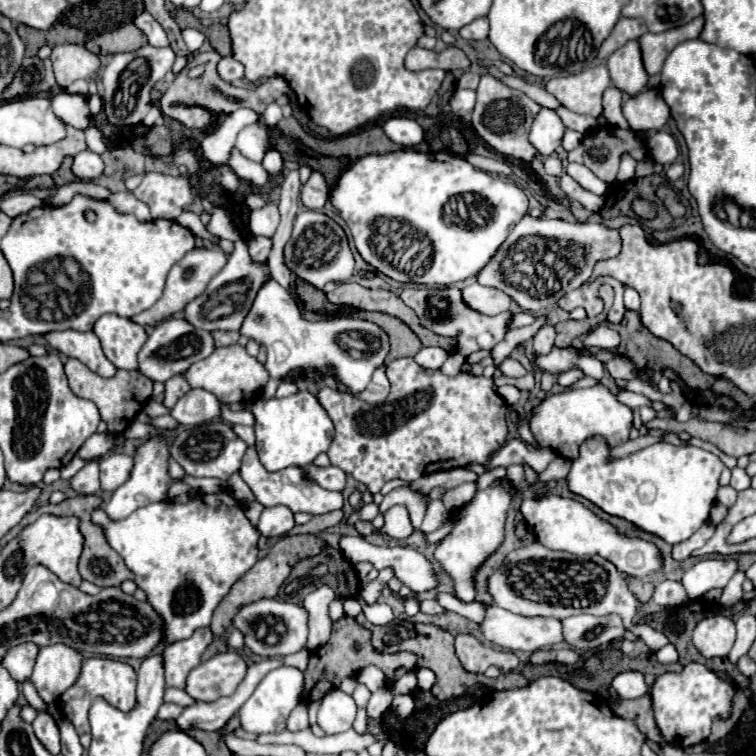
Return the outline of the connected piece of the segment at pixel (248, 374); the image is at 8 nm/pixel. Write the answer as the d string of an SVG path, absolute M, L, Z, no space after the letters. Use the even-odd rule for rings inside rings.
M230 345L230 347L218 347L212 351L208 359L202 359L200 363L194 363L186 373L186 381L192 389L206 389L212 391L218 399L252 399L258 397L268 381L268 373L262 363L256 361L256 357L250 357L244 347Z

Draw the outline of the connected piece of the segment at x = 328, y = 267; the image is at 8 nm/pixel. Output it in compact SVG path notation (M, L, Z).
M302 211L296 215L292 237L284 247L284 261L290 271L298 271L298 277L312 283L316 289L322 289L326 283L348 281L354 273L354 255L344 229L322 211Z

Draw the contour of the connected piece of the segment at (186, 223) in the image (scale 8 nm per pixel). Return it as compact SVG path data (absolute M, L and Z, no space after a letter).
M184 210L176 219L177 223L187 228L196 237L210 240L212 243L218 245L218 237L214 236L206 230L202 224L200 217L190 210Z

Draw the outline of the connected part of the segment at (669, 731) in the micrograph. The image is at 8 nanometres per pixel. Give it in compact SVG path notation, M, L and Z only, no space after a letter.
M688 663L680 673L664 673L650 691L656 706L656 725L670 739L670 745L676 747L688 747L708 739L712 721L730 711L734 697L734 687L700 663Z

